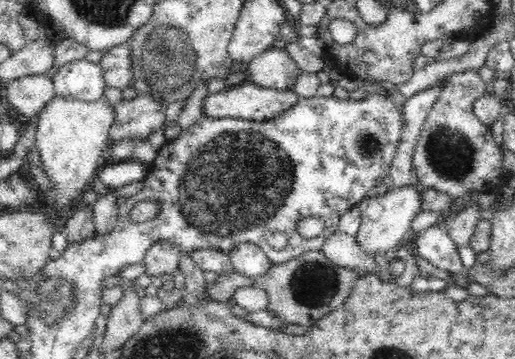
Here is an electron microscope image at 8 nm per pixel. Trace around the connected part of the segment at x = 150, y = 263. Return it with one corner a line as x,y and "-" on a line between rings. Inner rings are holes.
168,241
154,243
144,257
145,273
153,277
173,273
179,267
181,254
183,252

